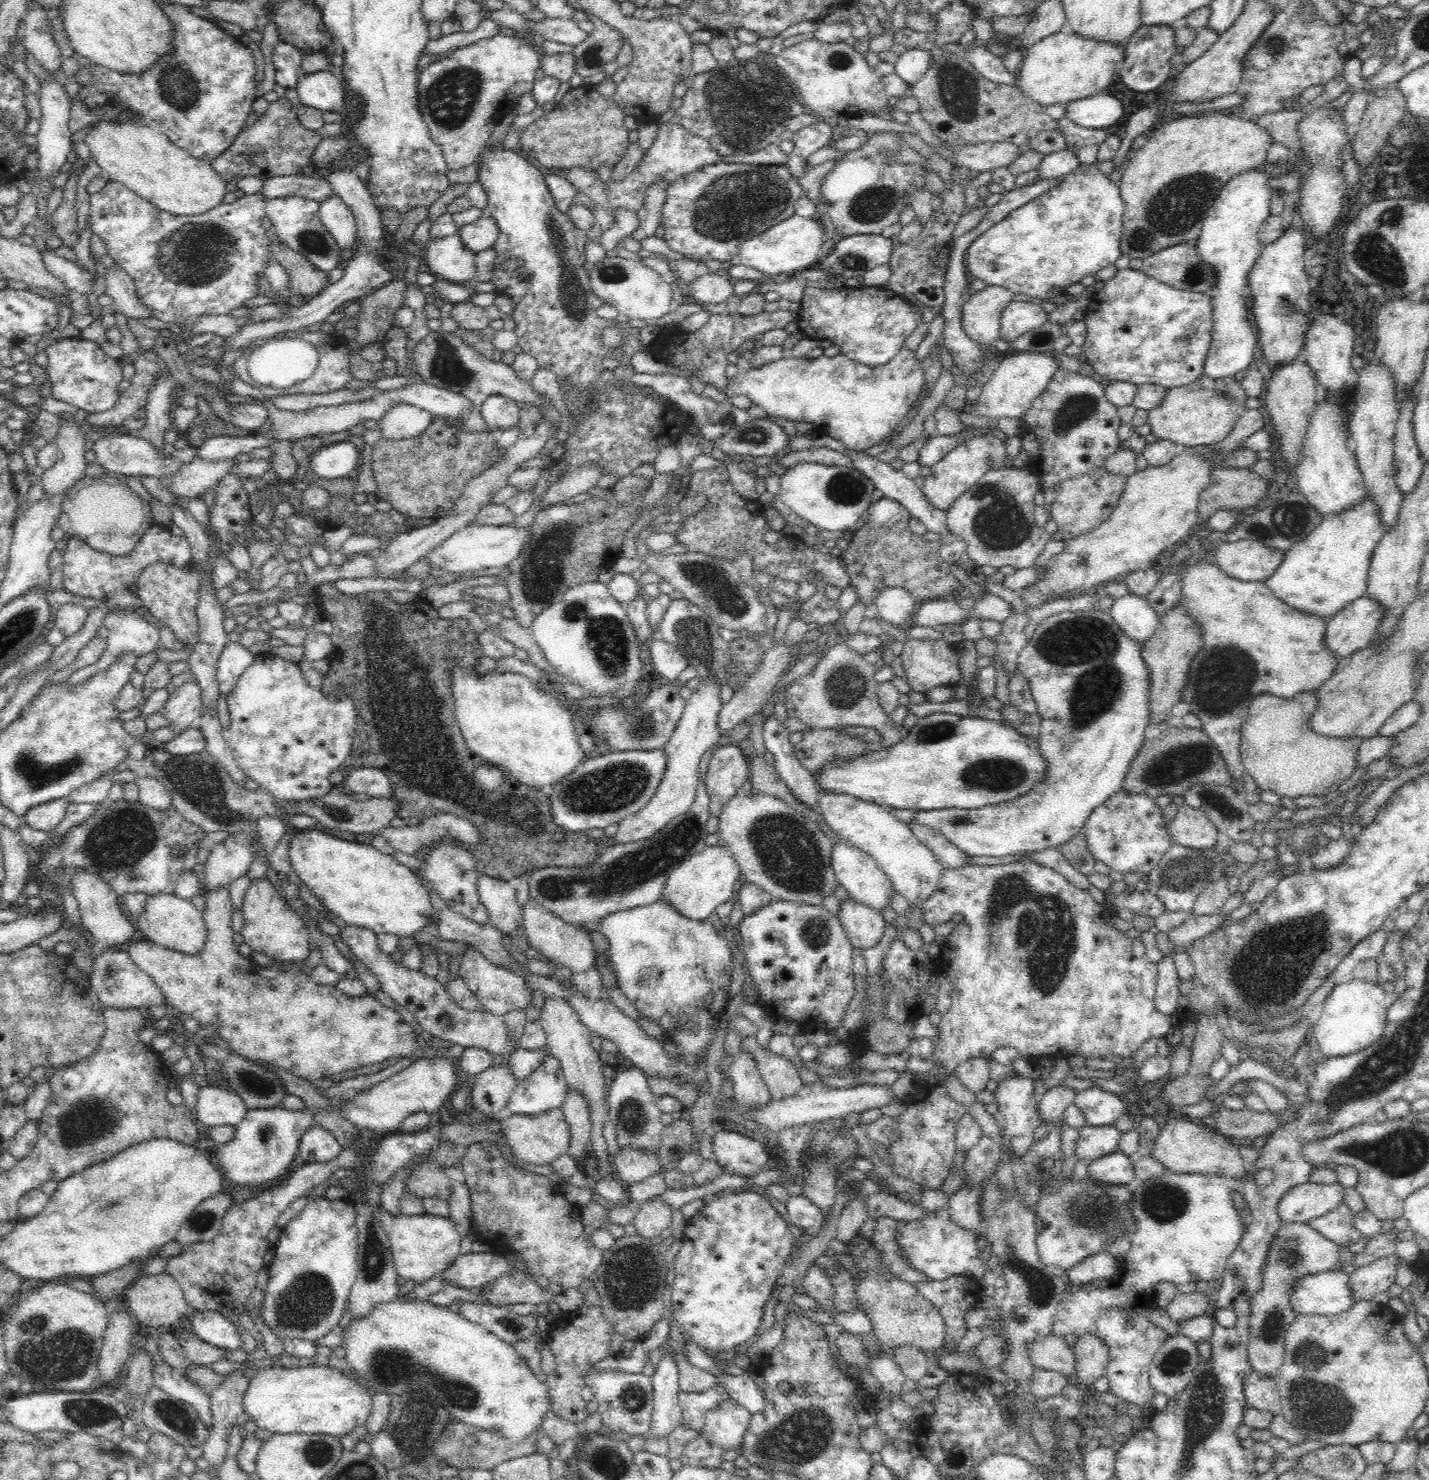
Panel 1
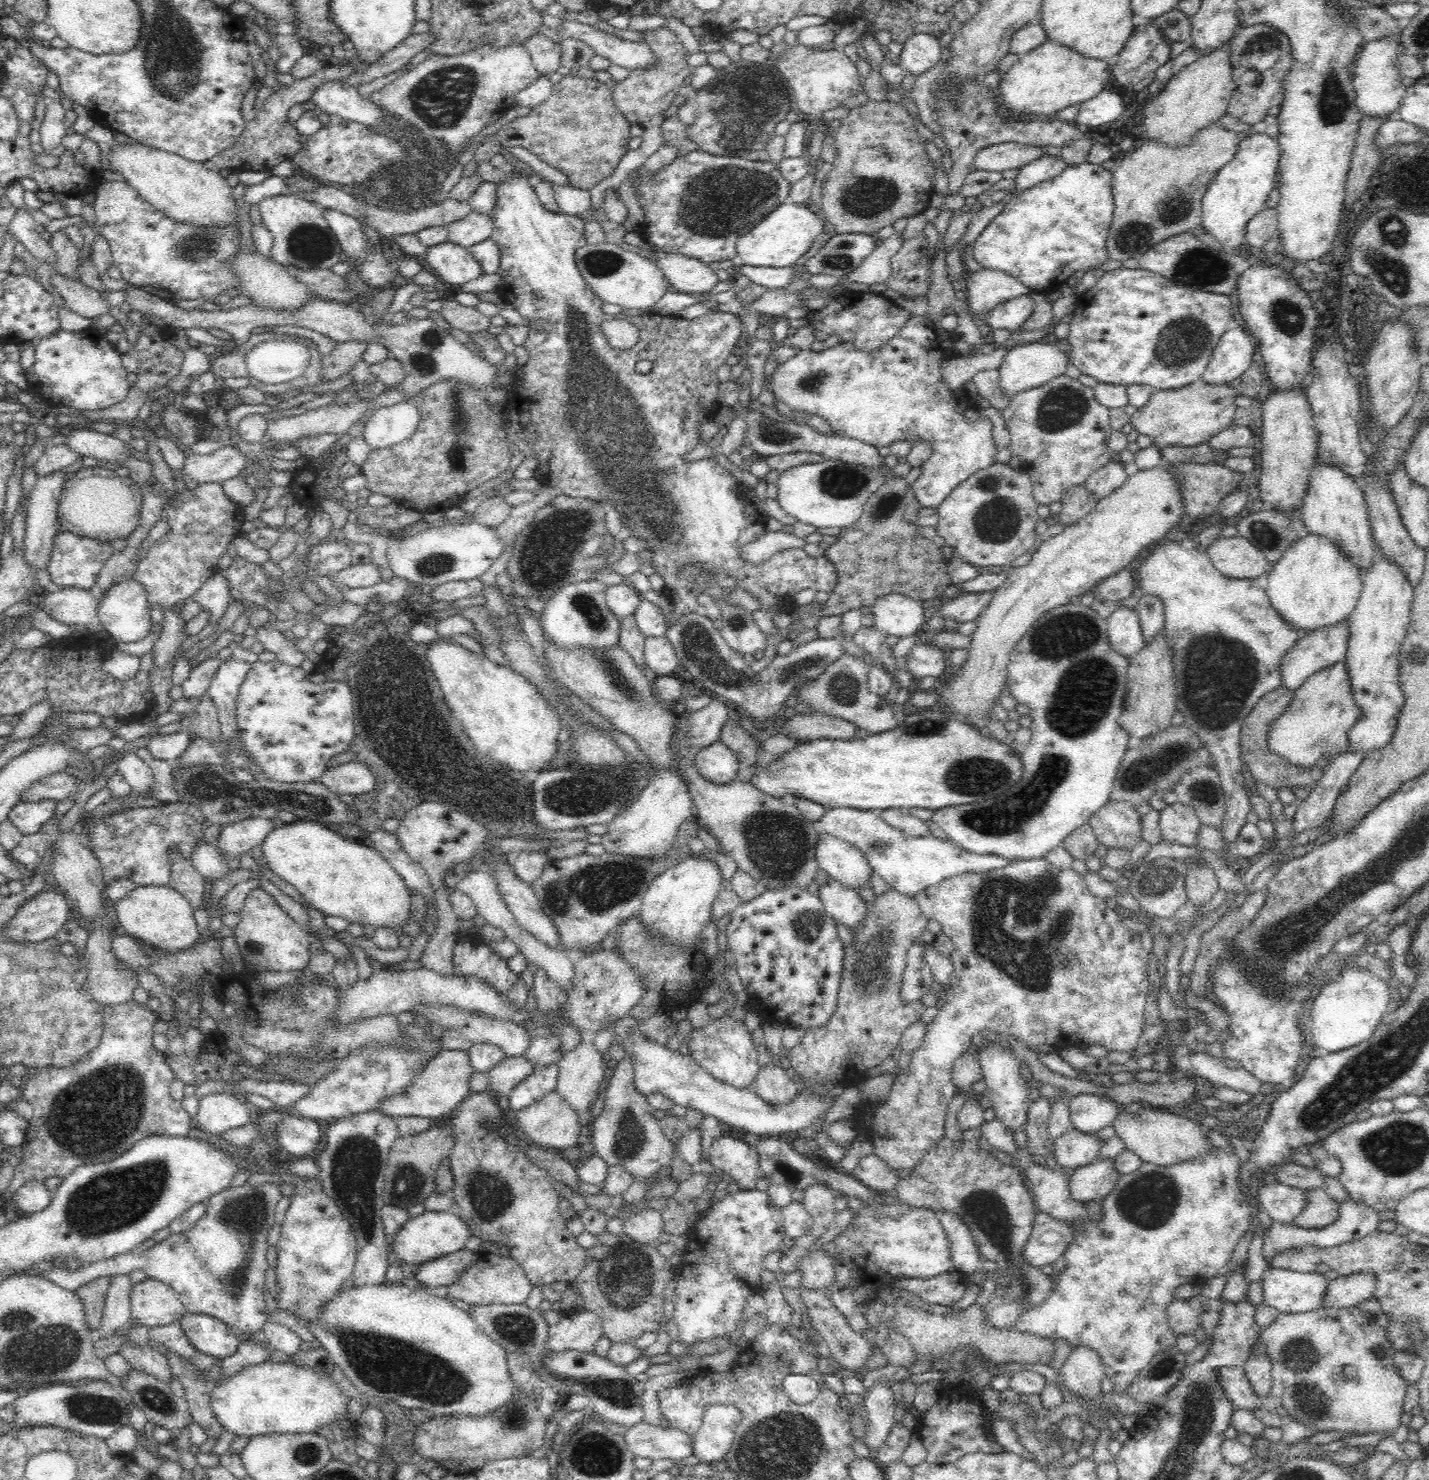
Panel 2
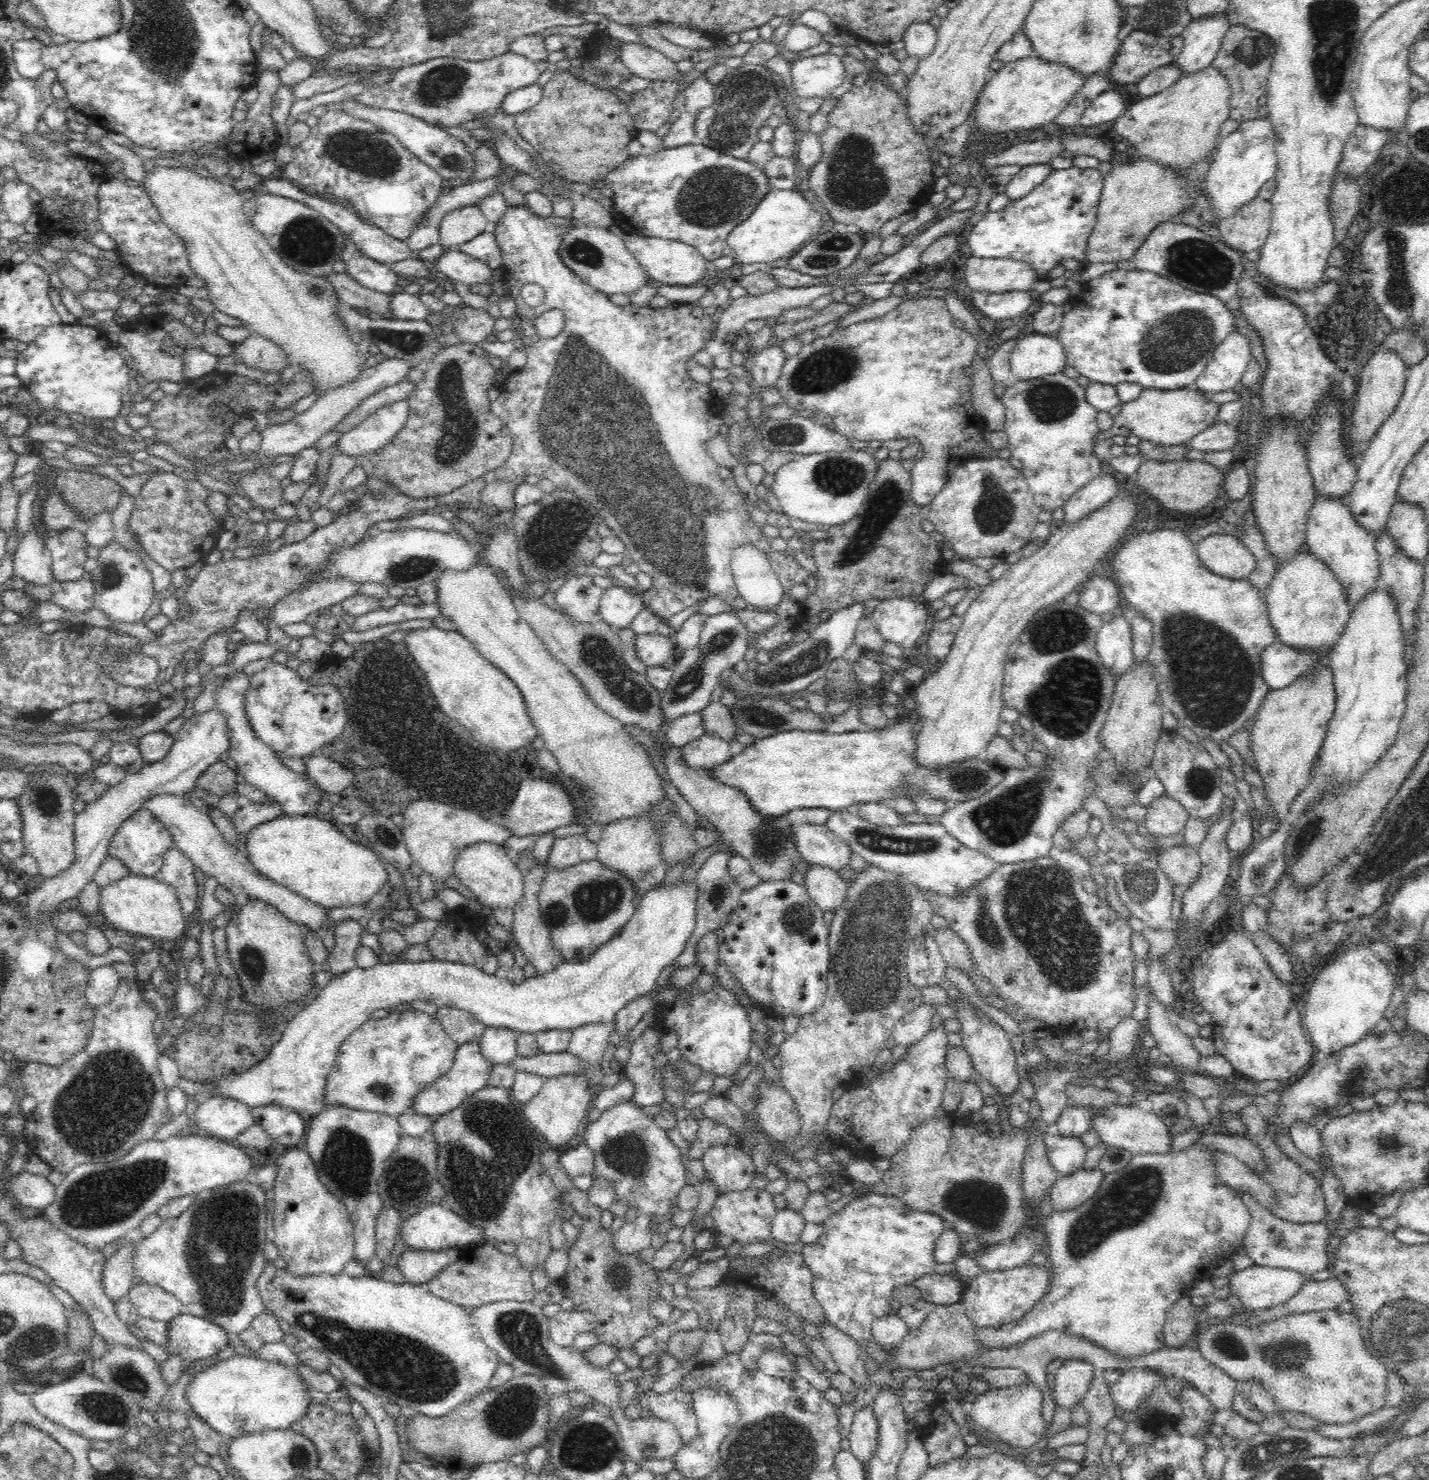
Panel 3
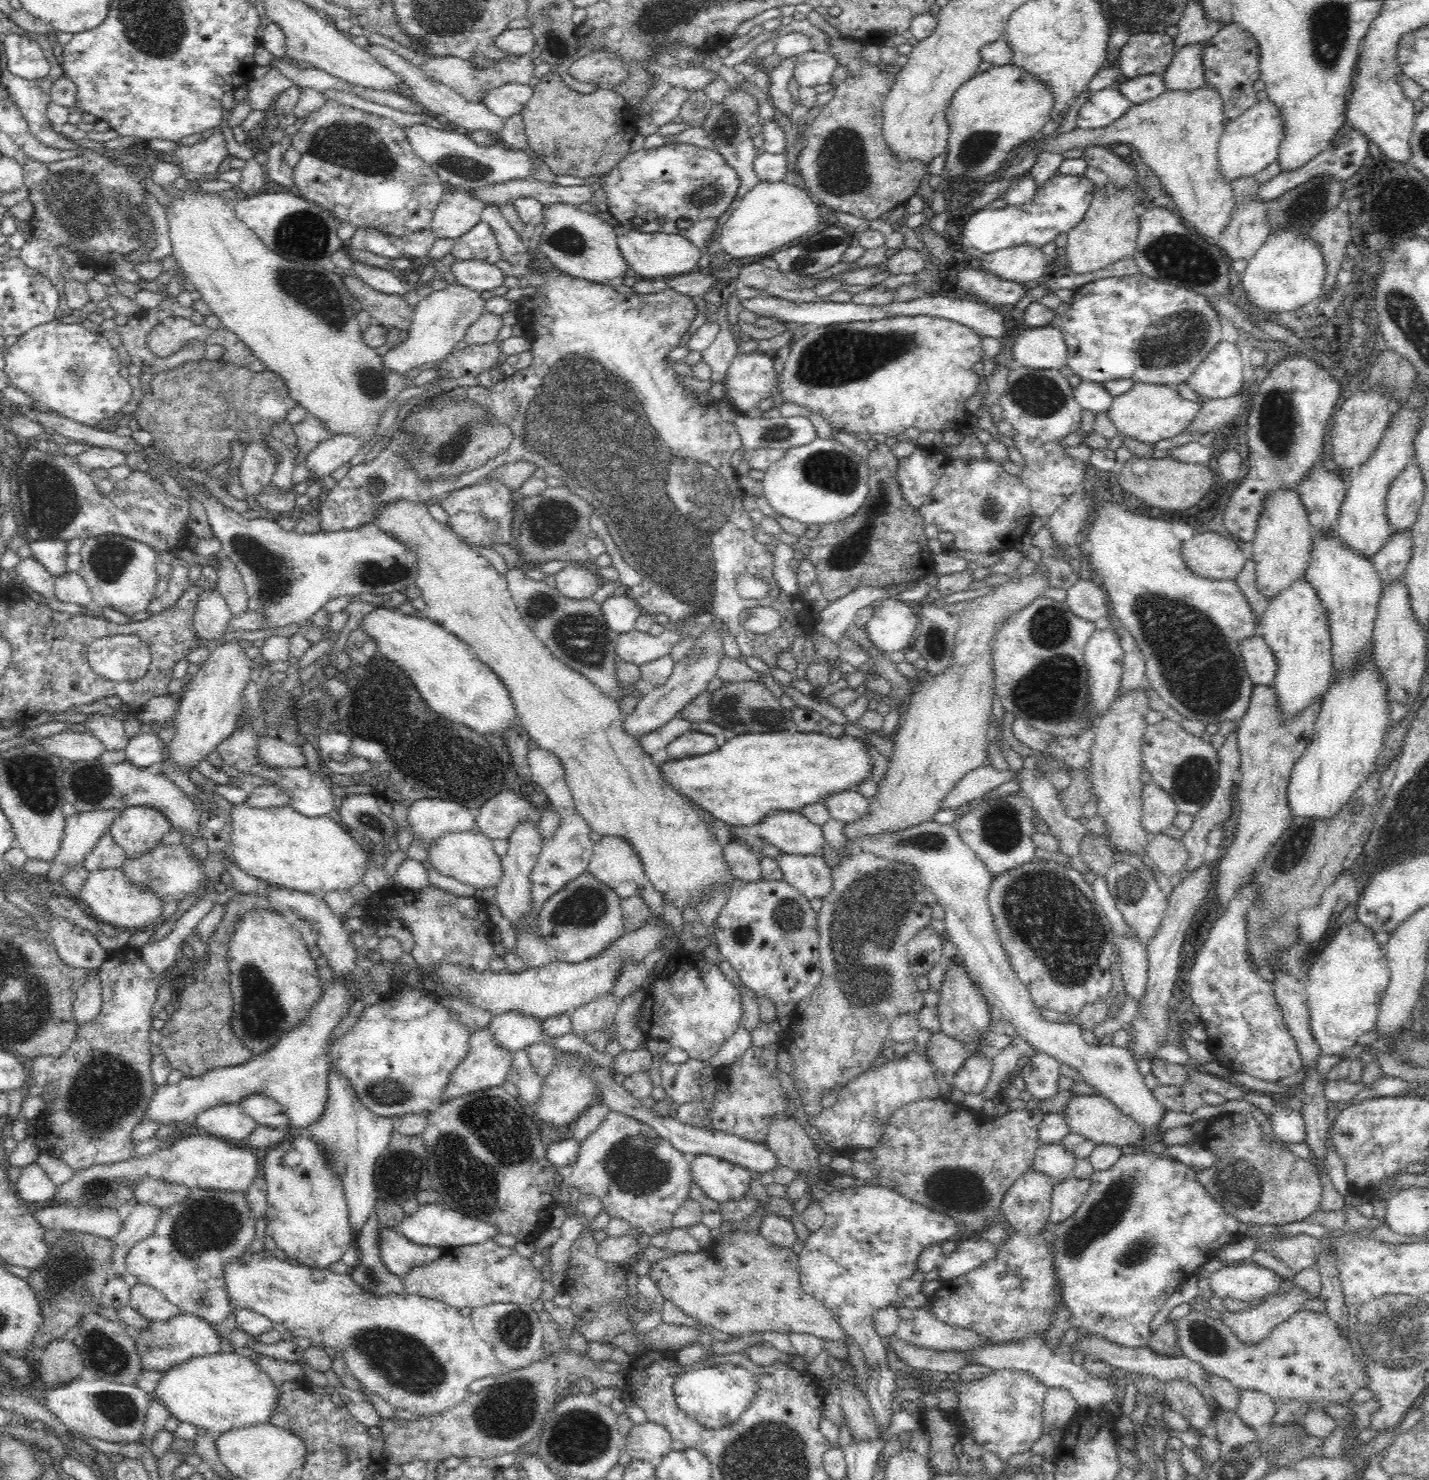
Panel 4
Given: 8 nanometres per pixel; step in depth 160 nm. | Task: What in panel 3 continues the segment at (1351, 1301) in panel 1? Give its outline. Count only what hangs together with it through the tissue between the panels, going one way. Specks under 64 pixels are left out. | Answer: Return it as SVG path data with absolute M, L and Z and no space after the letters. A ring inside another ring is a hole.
M1252 1265L1231 1275L1229 1286L1244 1308L1261 1311L1289 1303L1311 1276L1289 1268Z

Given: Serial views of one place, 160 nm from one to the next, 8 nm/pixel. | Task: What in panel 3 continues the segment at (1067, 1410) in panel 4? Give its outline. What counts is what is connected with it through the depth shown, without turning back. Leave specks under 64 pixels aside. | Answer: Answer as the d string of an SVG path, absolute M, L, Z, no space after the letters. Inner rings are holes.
M1065 1360L1055 1372L1053 1402L1068 1409L1078 1404L1088 1392L1095 1370L1088 1360Z

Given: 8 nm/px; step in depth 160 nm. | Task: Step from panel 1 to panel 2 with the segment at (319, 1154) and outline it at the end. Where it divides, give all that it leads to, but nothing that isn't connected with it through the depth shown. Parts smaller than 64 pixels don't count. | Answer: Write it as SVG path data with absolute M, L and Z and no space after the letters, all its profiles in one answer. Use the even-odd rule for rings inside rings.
M290 1118L278 1130L278 1141L288 1154L301 1159L315 1158L324 1150L320 1124L314 1120Z

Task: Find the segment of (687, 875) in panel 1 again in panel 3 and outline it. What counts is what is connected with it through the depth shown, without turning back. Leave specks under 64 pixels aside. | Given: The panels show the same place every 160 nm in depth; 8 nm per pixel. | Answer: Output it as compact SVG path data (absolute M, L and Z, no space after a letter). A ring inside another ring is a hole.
M680 878L675 883L660 884L644 890L636 910L625 927L606 944L602 944L586 960L568 960L545 977L536 975L516 985L504 974L492 975L479 968L446 968L446 966L412 966L412 961L378 963L372 967L356 967L340 976L332 976L329 983L318 989L317 998L297 1014L288 1024L282 1038L272 1047L266 1060L240 1076L222 1076L213 1082L218 1095L238 1100L248 1107L280 1106L308 1117L314 1117L323 1108L326 1080L334 1067L342 1043L357 1028L372 1019L376 1010L389 1010L400 1004L425 1000L438 1008L450 1007L470 1013L485 1027L512 1029L514 1032L536 1034L551 1030L572 1032L589 1024L614 1023L622 1009L654 991L662 970L672 966L682 954L694 932L698 914L698 885Z

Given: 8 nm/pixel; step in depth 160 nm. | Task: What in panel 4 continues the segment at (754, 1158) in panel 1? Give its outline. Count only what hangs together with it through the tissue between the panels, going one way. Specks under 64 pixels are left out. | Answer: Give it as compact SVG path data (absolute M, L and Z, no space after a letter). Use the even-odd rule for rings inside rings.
M702 1154L693 1160L691 1168L693 1187L699 1187L708 1199L716 1203L740 1199L749 1192L754 1174L738 1164L710 1154Z

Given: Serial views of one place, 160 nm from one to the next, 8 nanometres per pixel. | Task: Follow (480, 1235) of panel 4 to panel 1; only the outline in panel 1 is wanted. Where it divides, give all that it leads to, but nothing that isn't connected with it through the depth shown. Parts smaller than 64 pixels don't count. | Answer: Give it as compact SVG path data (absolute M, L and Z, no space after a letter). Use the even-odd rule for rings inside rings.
M380 1206L373 1210L375 1220L386 1231L397 1276L405 1282L424 1284L436 1277L436 1274L448 1269L460 1250L462 1235L449 1218L440 1216L420 1215L405 1216L402 1213L392 1215Z

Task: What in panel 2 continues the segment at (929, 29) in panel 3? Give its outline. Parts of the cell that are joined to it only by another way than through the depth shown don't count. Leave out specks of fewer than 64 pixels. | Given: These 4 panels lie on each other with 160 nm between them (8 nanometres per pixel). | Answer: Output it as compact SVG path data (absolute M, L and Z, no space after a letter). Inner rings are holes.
M917 32L903 44L897 65L908 75L922 76L938 64L940 48L936 37Z

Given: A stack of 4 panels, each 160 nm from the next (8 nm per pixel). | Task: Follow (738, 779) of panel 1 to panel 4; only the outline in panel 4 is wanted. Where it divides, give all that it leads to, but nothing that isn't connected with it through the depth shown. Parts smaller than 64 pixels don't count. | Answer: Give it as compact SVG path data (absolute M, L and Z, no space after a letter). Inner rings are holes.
M698 731L680 736L667 746L667 755L670 760L682 760L696 755L703 755L715 751L718 747L714 736Z

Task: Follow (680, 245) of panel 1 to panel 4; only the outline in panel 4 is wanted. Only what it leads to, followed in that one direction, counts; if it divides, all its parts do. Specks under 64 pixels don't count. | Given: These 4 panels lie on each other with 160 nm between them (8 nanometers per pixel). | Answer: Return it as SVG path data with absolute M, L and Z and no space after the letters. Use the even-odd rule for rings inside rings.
M669 141L660 148L640 150L628 154L624 160L612 168L611 172L602 175L597 186L604 189L608 200L609 213L618 220L620 227L644 233L665 232L687 238L692 245L704 254L713 247L718 247L716 239L712 241L717 231L717 220L724 214L728 217L735 209L734 199L740 194L740 176L732 166L715 149L699 148L692 144L673 144ZM641 218L642 224L635 224L633 220ZM678 220L690 220L689 228L678 228Z

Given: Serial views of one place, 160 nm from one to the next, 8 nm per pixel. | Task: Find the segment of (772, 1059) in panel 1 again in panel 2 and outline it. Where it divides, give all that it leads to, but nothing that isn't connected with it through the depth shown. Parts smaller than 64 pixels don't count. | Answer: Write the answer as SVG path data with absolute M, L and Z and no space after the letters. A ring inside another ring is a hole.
M774 1061L759 1069L754 1091L770 1105L787 1104L800 1094L788 1072Z

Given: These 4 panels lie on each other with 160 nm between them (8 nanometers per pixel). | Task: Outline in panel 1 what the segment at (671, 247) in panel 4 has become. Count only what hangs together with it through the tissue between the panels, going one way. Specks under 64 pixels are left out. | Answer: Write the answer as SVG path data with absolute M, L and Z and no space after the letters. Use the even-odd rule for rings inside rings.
M711 271L698 277L685 291L689 299L704 307L708 304L726 304L735 295L730 278Z

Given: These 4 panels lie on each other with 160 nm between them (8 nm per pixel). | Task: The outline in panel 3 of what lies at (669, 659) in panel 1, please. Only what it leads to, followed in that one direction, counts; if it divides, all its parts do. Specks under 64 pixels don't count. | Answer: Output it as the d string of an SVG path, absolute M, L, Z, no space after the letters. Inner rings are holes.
M649 633L636 638L638 657L647 668L662 667L674 655L675 650L674 642L659 633Z

